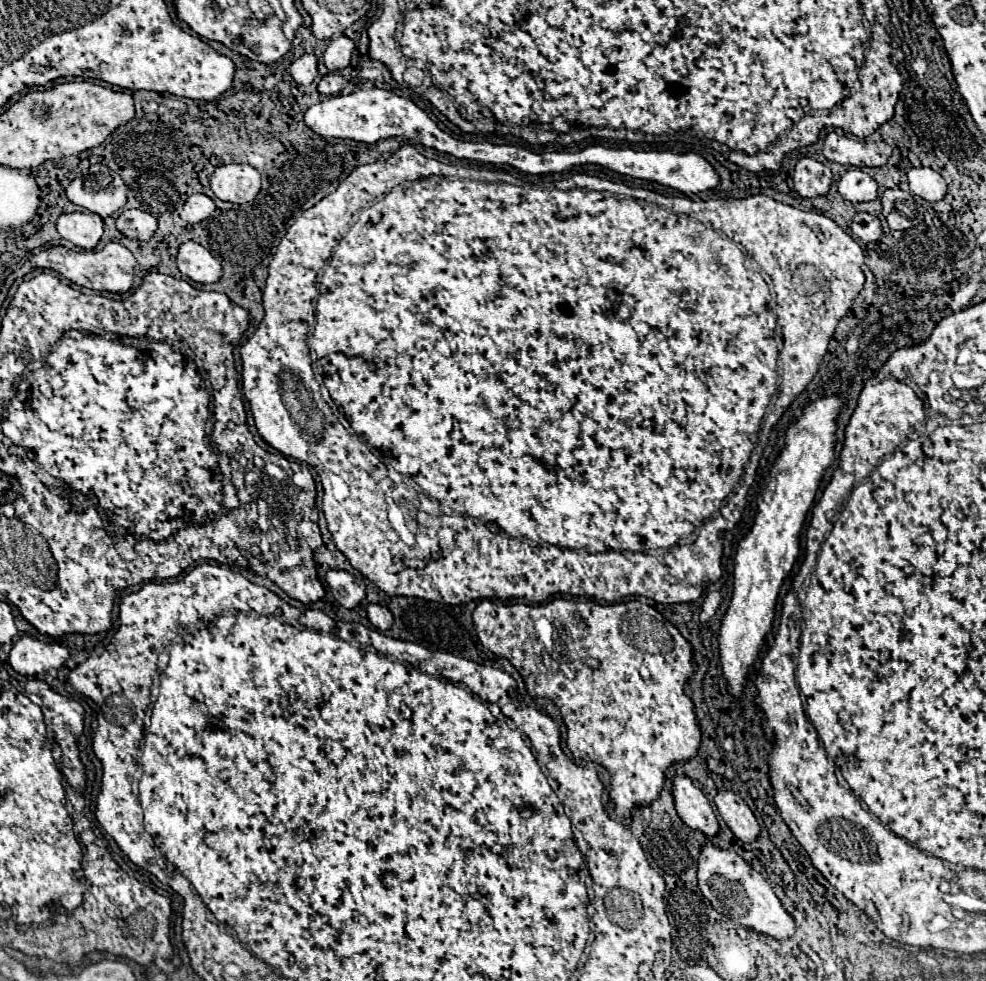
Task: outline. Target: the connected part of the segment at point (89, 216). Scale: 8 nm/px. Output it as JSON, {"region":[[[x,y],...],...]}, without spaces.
{"region":[[[91,211],[63,213],[57,219],[57,231],[81,249],[95,249],[103,235],[103,219]]]}

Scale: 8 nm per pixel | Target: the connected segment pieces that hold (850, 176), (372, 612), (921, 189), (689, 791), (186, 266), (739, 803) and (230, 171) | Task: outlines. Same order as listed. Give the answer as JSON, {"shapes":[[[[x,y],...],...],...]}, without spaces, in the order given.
{"shapes":[[[[849,169],[837,183],[843,199],[851,203],[877,199],[877,183],[861,169]]],[[[375,603],[369,605],[367,607],[367,617],[379,631],[387,631],[393,625],[393,615],[385,605],[375,605]]],[[[913,167],[907,173],[909,189],[925,201],[941,201],[947,193],[945,179],[931,167]]],[[[673,775],[673,799],[675,809],[685,825],[703,831],[707,837],[719,833],[719,823],[709,799],[687,775]]],[[[187,241],[179,247],[177,267],[185,277],[193,279],[195,283],[203,283],[203,285],[215,283],[221,277],[219,261],[195,241]]],[[[719,791],[713,801],[719,815],[737,839],[741,839],[743,843],[751,843],[757,839],[759,823],[743,799],[739,799],[733,791]]],[[[221,165],[211,175],[211,191],[221,201],[251,203],[261,189],[259,171],[251,165]]]]}

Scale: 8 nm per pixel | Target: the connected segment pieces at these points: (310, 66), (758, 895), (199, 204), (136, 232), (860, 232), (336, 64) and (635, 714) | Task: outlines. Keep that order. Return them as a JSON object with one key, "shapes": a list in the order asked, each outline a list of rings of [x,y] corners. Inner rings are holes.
{"shapes":[[[[301,55],[297,61],[293,61],[289,71],[297,83],[309,85],[317,77],[317,57],[315,55]]],[[[705,843],[701,847],[701,855],[697,863],[697,879],[699,879],[697,883],[701,893],[711,901],[711,905],[721,915],[727,915],[729,919],[741,923],[743,927],[751,927],[775,939],[787,939],[795,933],[795,921],[781,907],[781,901],[773,893],[773,887],[733,849],[721,849],[711,843]]],[[[193,193],[181,211],[181,219],[187,223],[199,223],[207,217],[211,217],[215,213],[215,203],[211,197],[203,195],[203,193]]],[[[139,209],[123,211],[115,221],[117,221],[117,229],[127,239],[147,241],[153,237],[153,233],[157,229],[157,219],[145,211],[139,211]]],[[[855,213],[853,223],[851,223],[851,231],[865,243],[877,241],[883,233],[881,221],[875,215],[869,215],[869,213]]],[[[339,35],[339,37],[333,37],[329,47],[325,49],[325,55],[323,55],[323,63],[329,71],[337,71],[337,69],[343,69],[349,65],[351,61],[351,53],[355,49],[355,43],[345,37],[345,35]]],[[[561,597],[545,605],[507,605],[483,599],[473,611],[473,623],[483,647],[509,659],[521,673],[529,695],[549,697],[561,709],[567,727],[567,747],[573,757],[599,763],[611,773],[609,797],[615,803],[613,811],[617,815],[627,817],[631,807],[647,805],[657,799],[667,767],[675,761],[687,761],[697,753],[701,731],[697,727],[693,703],[683,691],[693,673],[693,649],[687,639],[651,605],[637,599],[607,605],[589,599],[567,601]],[[541,617],[547,617],[555,625],[555,651],[551,655],[535,635],[535,621]]]]}

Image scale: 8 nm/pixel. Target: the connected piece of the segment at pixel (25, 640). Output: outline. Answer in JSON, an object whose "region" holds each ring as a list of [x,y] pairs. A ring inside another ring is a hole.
{"region":[[[21,637],[11,653],[11,667],[25,677],[35,677],[49,669],[59,669],[69,659],[69,651],[59,643],[43,643],[35,637]]]}

